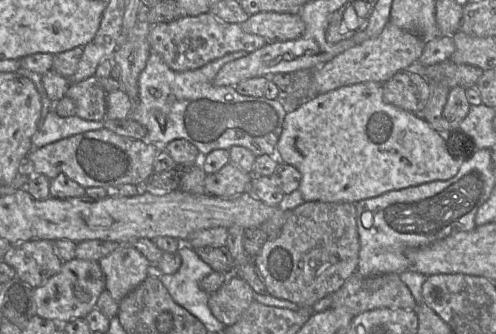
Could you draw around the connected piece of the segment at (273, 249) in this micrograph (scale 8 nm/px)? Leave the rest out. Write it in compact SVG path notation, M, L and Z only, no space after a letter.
M305 201L301 205L287 212L280 236L273 241L265 241L260 252L253 258L253 263L261 274L267 293L285 300L292 301L300 307L313 307L316 302L327 295L333 295L357 271L360 242L356 223L356 208L353 203L327 203L320 201Z

